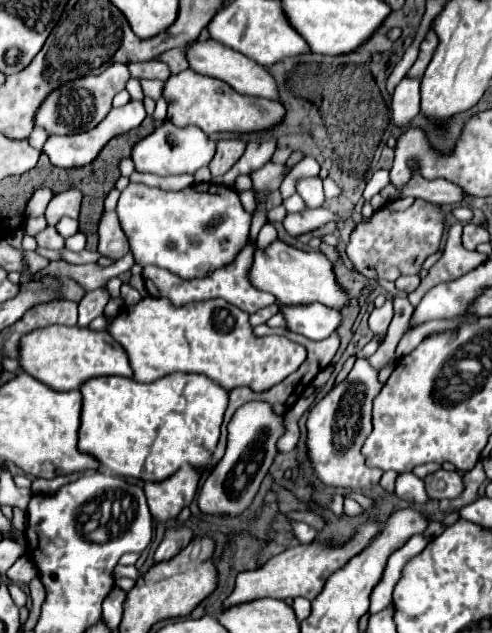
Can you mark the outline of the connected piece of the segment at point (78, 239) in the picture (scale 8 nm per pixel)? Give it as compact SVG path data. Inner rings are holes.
M74 233L72 237L68 237L68 239L64 241L64 245L66 245L66 249L70 249L70 251L82 251L82 249L86 247L86 237L84 237L82 233Z

